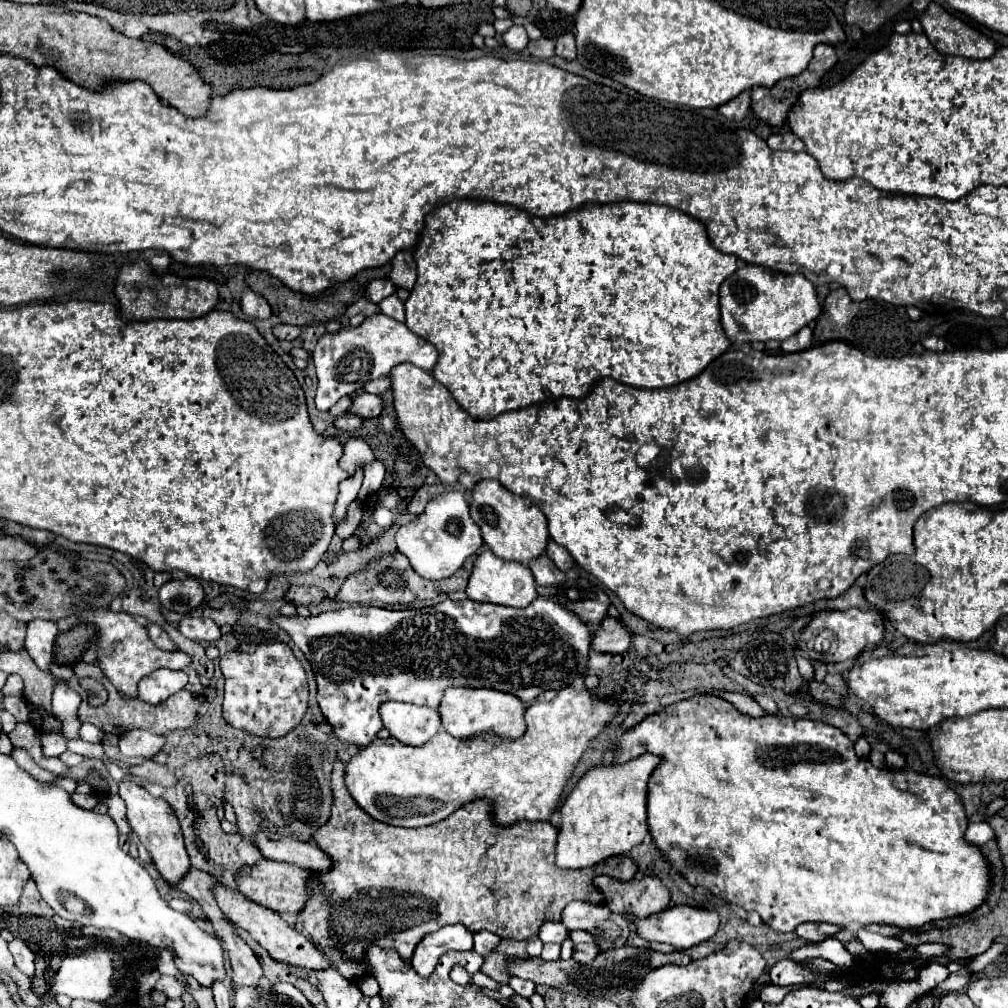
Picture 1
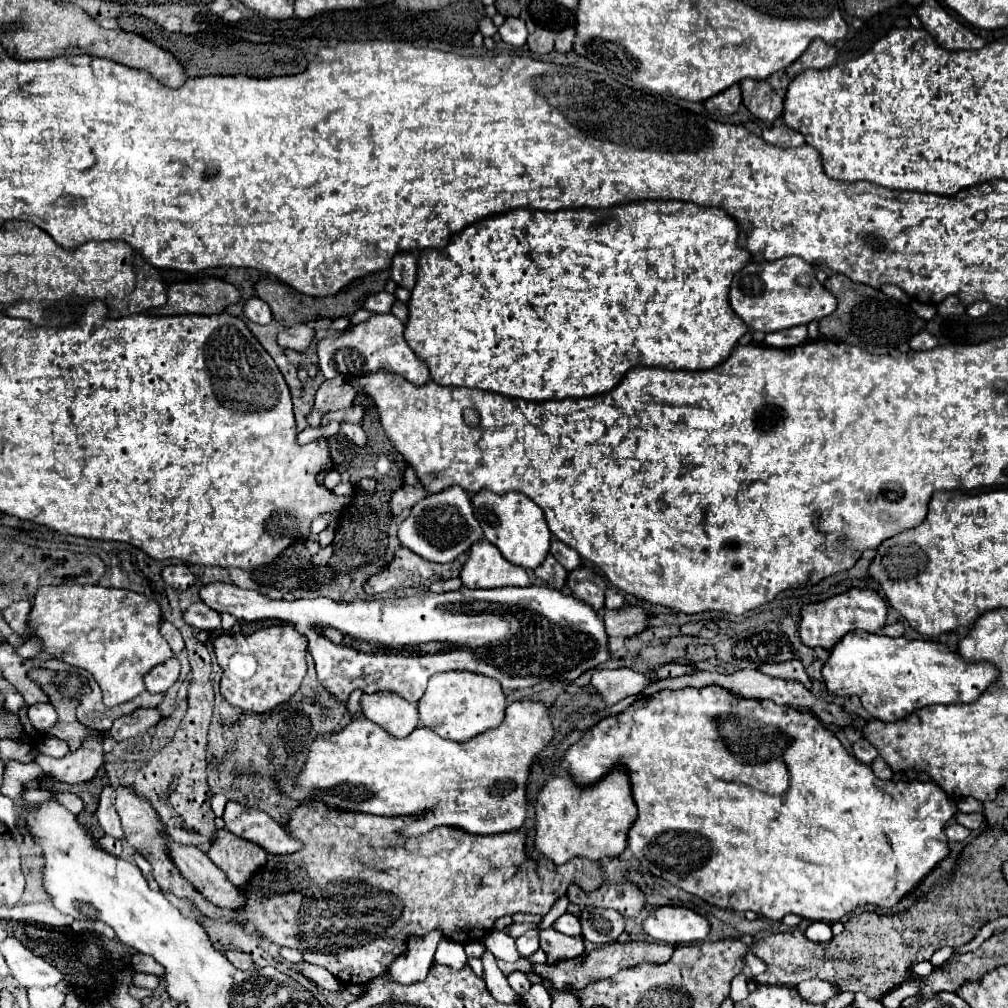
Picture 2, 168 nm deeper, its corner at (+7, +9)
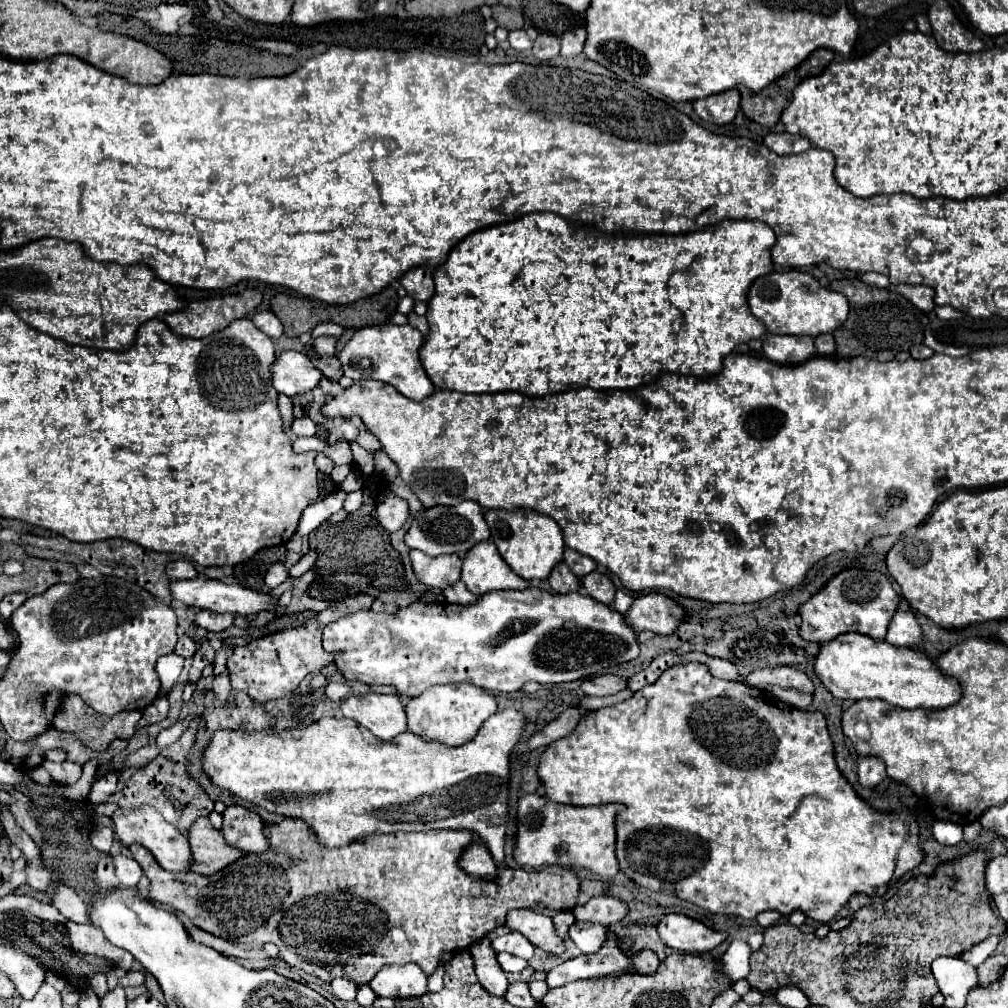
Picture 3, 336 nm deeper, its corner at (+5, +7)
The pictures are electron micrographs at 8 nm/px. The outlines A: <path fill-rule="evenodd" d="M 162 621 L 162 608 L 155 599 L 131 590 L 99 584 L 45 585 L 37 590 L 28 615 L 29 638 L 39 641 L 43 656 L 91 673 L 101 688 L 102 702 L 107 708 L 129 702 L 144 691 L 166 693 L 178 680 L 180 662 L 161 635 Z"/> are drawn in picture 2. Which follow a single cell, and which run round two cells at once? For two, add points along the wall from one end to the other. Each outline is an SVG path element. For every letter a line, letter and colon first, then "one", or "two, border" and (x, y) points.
A: two, border (173, 655), (157, 663), (143, 677), (146, 690)

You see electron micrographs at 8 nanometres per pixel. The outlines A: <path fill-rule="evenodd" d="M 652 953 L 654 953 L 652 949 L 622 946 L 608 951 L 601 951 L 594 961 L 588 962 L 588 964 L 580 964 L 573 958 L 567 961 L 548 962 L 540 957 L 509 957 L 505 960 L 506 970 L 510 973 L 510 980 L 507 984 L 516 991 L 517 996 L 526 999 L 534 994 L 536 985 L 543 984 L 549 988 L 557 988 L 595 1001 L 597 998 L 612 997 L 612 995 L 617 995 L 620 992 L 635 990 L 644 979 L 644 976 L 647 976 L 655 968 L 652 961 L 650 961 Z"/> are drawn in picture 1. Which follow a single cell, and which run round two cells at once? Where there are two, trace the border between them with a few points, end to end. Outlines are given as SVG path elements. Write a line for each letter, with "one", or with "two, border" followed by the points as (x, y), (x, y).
A: two, border (510, 976), (526, 978), (536, 984)

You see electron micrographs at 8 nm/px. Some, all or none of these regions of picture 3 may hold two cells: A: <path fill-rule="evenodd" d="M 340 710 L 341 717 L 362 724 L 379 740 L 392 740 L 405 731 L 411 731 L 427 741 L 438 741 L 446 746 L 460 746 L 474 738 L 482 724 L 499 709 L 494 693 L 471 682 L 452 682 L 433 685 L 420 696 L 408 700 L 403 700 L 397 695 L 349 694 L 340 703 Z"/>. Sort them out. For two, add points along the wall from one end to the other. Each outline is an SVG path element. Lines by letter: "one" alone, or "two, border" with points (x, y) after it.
A: two, border (405, 700), (404, 710), (408, 730)

